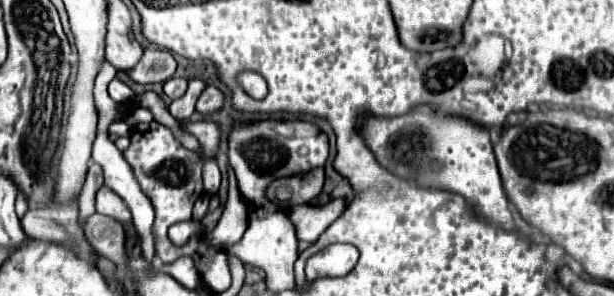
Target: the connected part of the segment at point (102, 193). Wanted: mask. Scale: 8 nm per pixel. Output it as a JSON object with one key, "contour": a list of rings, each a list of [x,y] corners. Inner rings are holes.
{"contour":[[[101,186],[97,190],[97,196],[95,196],[95,208],[99,214],[105,214],[105,216],[111,216],[115,220],[119,220],[121,224],[123,222],[131,222],[131,212],[129,208],[125,206],[125,202],[107,186]]]}

